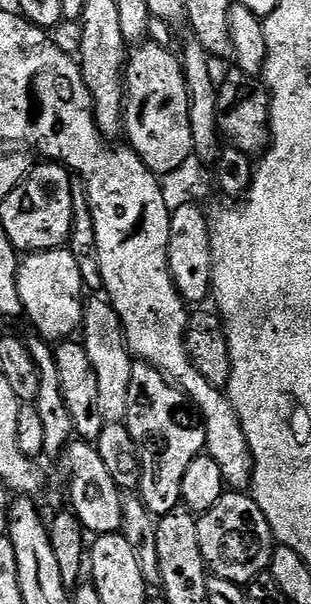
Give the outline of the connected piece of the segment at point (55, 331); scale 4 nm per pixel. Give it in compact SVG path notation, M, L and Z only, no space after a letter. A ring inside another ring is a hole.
M71 248L44 249L41 253L29 253L19 262L16 278L18 279L18 295L22 299L23 316L33 325L35 332L49 343L69 340L72 333L81 328L86 304L86 286L78 271L76 257Z

